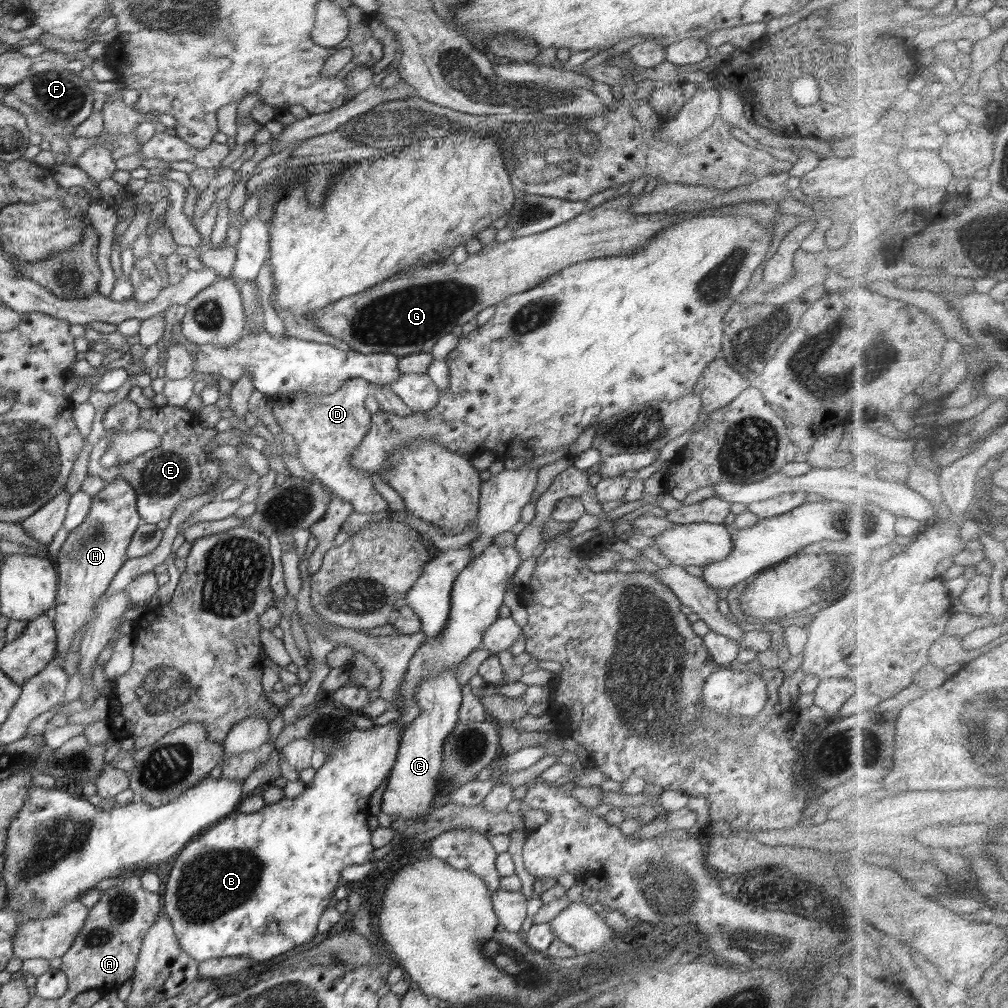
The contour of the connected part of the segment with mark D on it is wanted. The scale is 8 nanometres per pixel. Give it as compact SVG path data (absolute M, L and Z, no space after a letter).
M363 378L345 381L334 394L319 392L289 392L270 396L273 411L285 433L296 441L299 462L314 474L333 496L350 502L360 514L389 511L389 505L373 488L372 474L362 473L349 463L351 452L368 432L372 414L364 407L364 399L372 392L372 385Z

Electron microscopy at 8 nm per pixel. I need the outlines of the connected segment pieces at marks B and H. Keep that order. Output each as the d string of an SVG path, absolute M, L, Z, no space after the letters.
M397 723L375 725L370 729L352 729L335 740L337 744L331 753L326 756L324 764L316 771L315 778L305 786L304 792L295 798L283 797L274 804L264 805L258 812L244 813L238 810L230 813L207 831L191 840L178 854L176 862L170 868L170 880L166 880L164 890L164 912L171 920L174 934L180 943L181 949L187 952L194 960L202 962L210 958L222 957L248 957L262 962L280 956L288 950L294 950L296 946L307 947L311 945L312 938L316 936L316 926L322 913L334 898L334 891L343 883L340 871L352 864L364 864L373 861L372 852L375 849L371 843L370 828L368 827L368 800L374 790L390 775L392 767L397 759L398 747L402 740L403 728Z
M125 480L107 483L102 491L92 497L92 506L84 523L69 533L58 556L52 559L59 568L53 621L57 633L55 657L63 656L61 667L71 677L79 672L81 661L79 648L69 652L72 641L76 633L91 620L97 602L105 595L118 570L129 560L126 556L128 545L142 523L143 519L137 512L136 491L132 486Z

